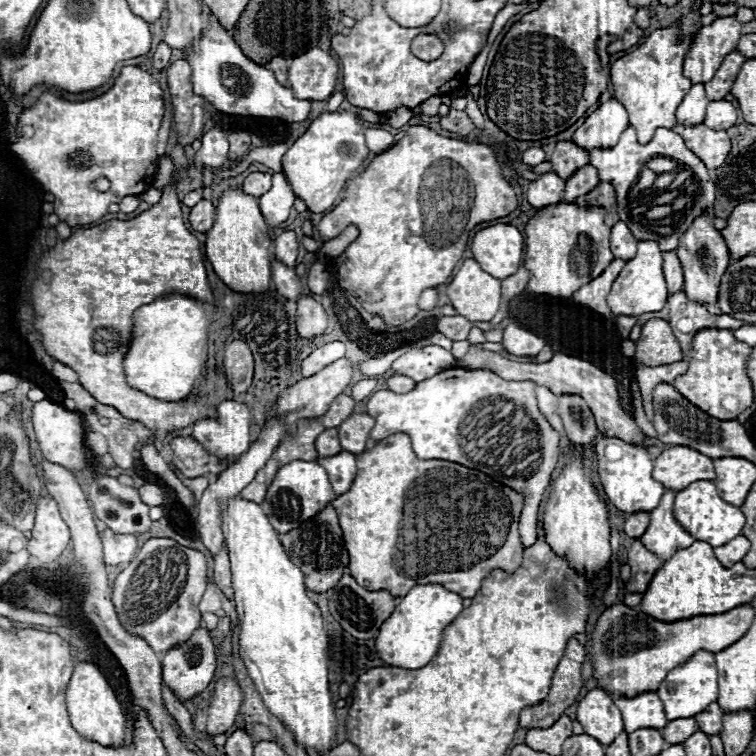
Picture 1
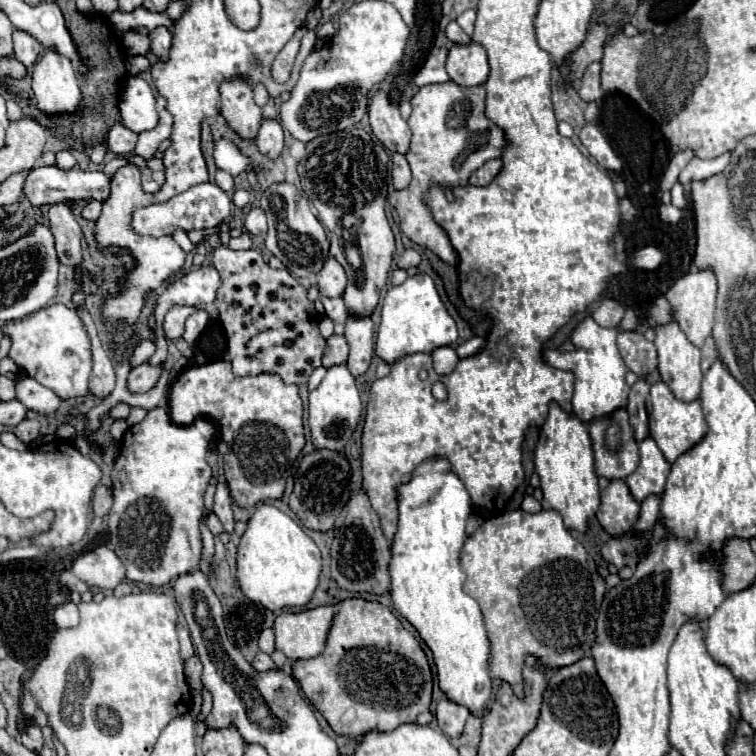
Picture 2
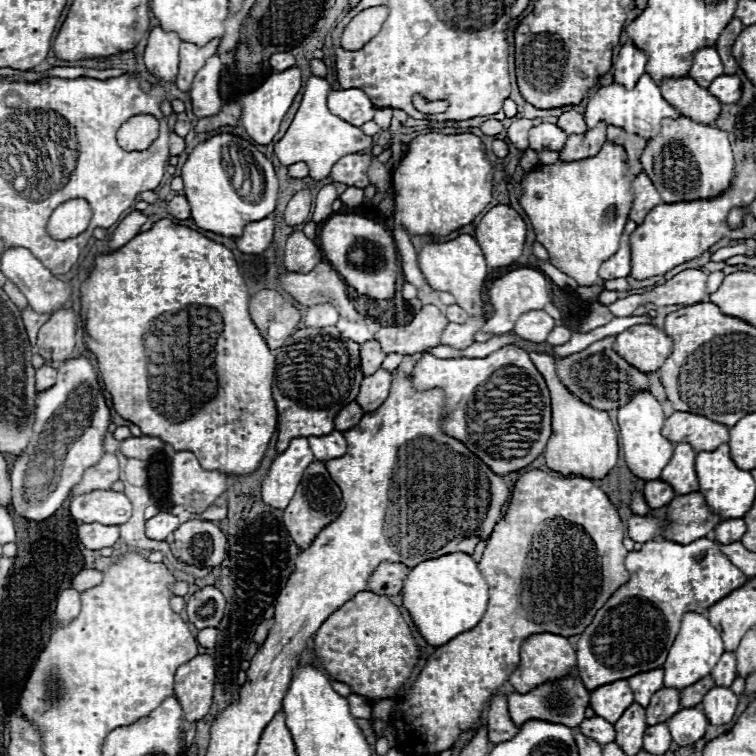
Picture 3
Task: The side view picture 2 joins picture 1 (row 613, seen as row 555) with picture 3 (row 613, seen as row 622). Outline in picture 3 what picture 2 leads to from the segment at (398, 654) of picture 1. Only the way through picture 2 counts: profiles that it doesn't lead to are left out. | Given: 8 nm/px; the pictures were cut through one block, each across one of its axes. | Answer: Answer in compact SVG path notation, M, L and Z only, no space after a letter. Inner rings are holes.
M454 552L414 566L404 582L402 596L404 608L426 642L442 646L458 634L472 630L482 620L488 606L488 584L470 554Z

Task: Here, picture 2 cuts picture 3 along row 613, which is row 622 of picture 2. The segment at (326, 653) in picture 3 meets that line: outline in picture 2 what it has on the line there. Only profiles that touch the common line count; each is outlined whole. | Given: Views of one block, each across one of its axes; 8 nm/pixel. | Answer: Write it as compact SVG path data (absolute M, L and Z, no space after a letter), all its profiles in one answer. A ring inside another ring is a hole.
M360 598L340 602L340 610L326 640L326 650L316 658L296 660L292 668L294 678L300 682L310 704L326 718L336 734L344 736L360 738L370 730L388 732L400 724L416 722L418 714L426 712L432 700L432 672L420 642L388 608L378 602L366 602Z

